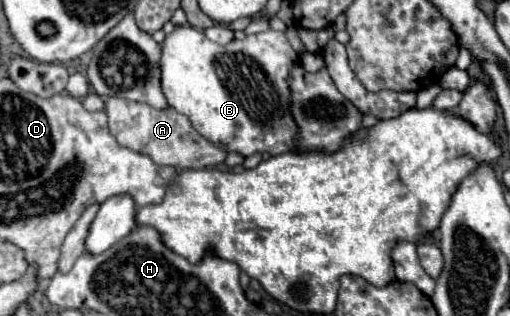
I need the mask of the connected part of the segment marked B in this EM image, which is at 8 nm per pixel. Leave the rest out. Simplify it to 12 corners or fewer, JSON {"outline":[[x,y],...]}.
{"outline":[[266,30],[162,44],[162,90],[208,142],[294,150],[298,52]]}

